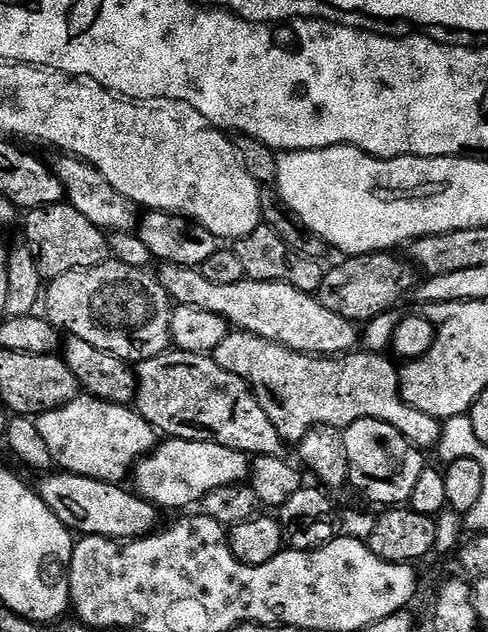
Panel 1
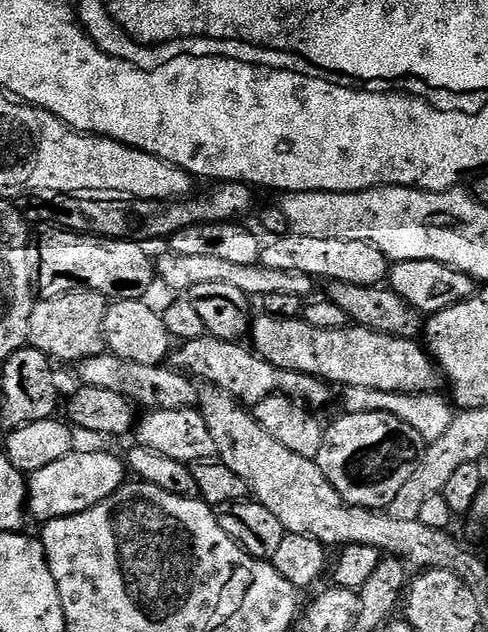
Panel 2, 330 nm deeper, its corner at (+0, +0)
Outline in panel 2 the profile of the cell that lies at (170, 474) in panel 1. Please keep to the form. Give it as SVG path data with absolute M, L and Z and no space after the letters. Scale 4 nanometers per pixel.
M74 450L66 458L58 458L58 462L50 462L50 466L42 466L42 470L31 473L28 481L28 507L40 519L40 522L57 520L63 516L73 516L79 512L98 506L110 494L114 494L126 483L126 464L112 452L80 452Z

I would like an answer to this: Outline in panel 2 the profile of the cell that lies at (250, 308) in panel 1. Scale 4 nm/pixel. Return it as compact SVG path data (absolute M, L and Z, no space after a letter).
M260 314L252 321L250 344L257 356L282 370L294 370L302 374L327 380L329 385L344 384L345 389L366 388L370 392L394 392L397 394L436 394L442 388L442 373L435 360L416 340L398 338L390 334L375 332L369 328L349 326L342 330L320 330L310 326L304 319L287 320L281 316Z

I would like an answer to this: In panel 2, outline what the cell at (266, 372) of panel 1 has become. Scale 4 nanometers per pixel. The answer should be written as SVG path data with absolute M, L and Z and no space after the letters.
M205 334L202 338L183 341L171 353L170 364L177 372L183 372L205 384L213 384L245 406L254 406L267 396L288 396L313 410L327 406L330 391L327 380L319 380L317 376L294 370L282 370L257 356L251 347L244 346L235 340L219 340Z

